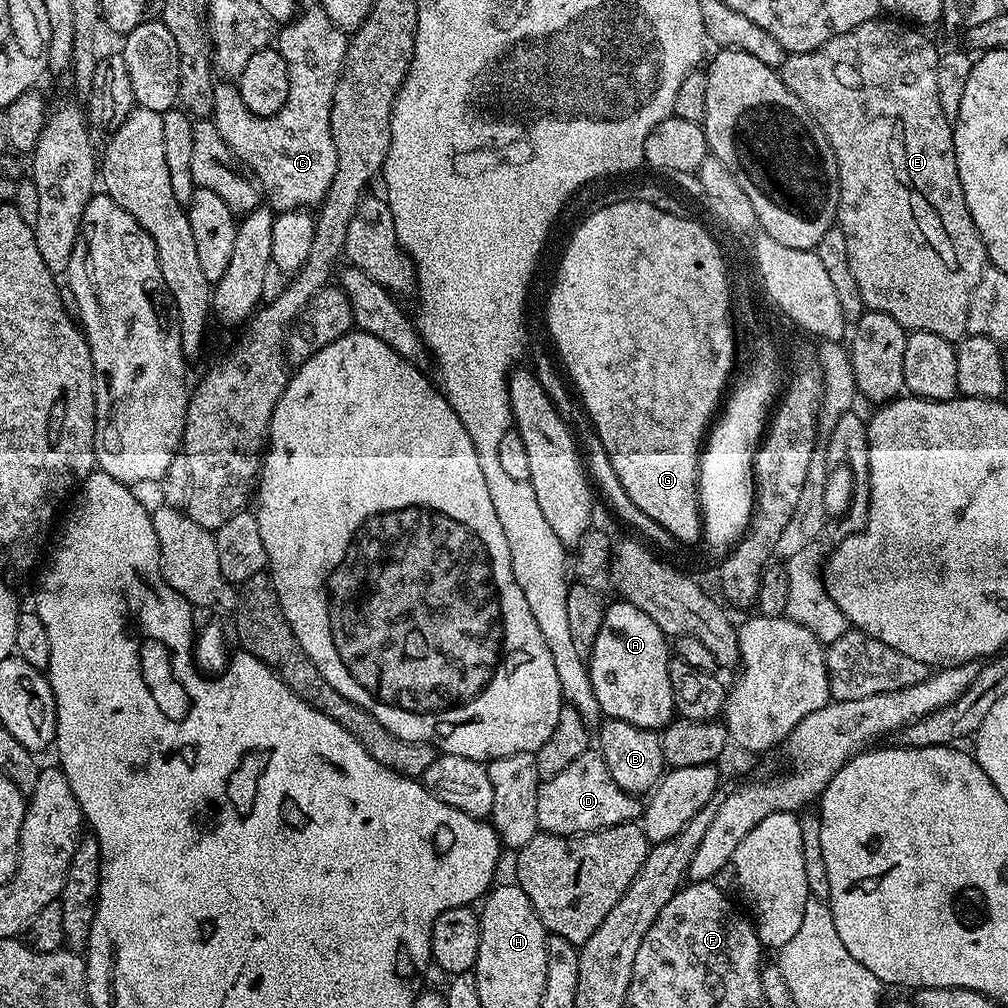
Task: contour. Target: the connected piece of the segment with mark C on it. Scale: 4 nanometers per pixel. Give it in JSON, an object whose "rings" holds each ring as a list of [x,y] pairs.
{"rings":[[[313,6],[309,12],[301,11],[296,19],[283,25],[278,32],[278,47],[282,58],[286,58],[290,90],[286,94],[282,110],[278,110],[273,116],[256,116],[250,110],[246,110],[239,87],[235,83],[214,83],[212,116],[218,126],[218,134],[226,138],[232,155],[254,177],[267,207],[271,208],[273,213],[315,209],[326,198],[330,182],[334,182],[338,154],[330,130],[330,110],[334,102],[336,83],[340,77],[340,67],[344,65],[348,41],[349,37],[344,29],[330,22],[324,9],[319,6]]]}

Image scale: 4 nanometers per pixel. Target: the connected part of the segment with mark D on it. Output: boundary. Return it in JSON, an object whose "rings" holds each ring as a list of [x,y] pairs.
{"rings":[[[589,750],[578,754],[578,758],[574,758],[574,762],[570,762],[570,766],[566,766],[566,770],[561,770],[560,773],[554,774],[554,778],[543,781],[538,790],[538,829],[541,833],[549,836],[583,836],[585,832],[598,832],[601,828],[609,828],[615,824],[627,824],[629,822],[636,822],[641,819],[642,804],[635,796],[631,796],[626,790],[622,790],[618,786],[618,782],[614,782],[614,778],[610,778],[610,770],[606,766],[606,762],[602,758],[599,750]]]}

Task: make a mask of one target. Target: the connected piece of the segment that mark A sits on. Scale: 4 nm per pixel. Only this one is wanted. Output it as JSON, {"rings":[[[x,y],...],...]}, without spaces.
{"rings":[[[627,602],[609,603],[605,607],[605,617],[594,641],[593,652],[588,657],[588,677],[594,686],[594,694],[598,698],[601,713],[609,720],[630,722],[639,728],[663,730],[674,719],[672,707],[672,691],[670,690],[670,640],[663,630],[650,618],[650,614],[642,614],[638,606]]]}

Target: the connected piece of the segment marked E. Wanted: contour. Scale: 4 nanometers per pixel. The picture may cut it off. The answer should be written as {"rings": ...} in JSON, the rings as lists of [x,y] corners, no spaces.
{"rings":[[[877,18],[862,22],[862,26],[854,26],[846,34],[838,34],[830,38],[822,47],[809,52],[793,52],[780,65],[778,71],[782,82],[799,98],[802,106],[811,114],[816,125],[826,134],[830,146],[834,150],[834,158],[838,162],[838,210],[836,224],[846,238],[846,251],[850,257],[850,271],[854,274],[854,282],[858,282],[858,291],[862,294],[865,309],[890,314],[894,322],[901,324],[908,332],[929,332],[953,342],[964,339],[968,331],[968,315],[970,314],[970,298],[974,294],[974,286],[982,278],[988,264],[988,255],[984,249],[982,238],[974,226],[974,218],[970,218],[970,210],[966,206],[966,198],[962,194],[962,182],[958,178],[958,162],[954,154],[952,141],[953,121],[942,114],[942,102],[938,102],[938,62],[941,53],[923,36],[919,27],[896,18]]]}

